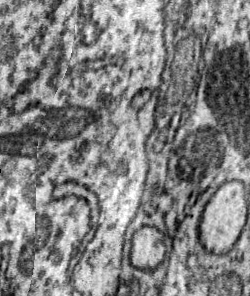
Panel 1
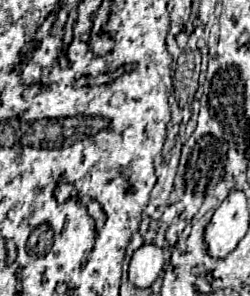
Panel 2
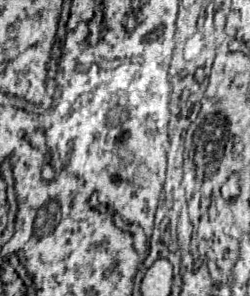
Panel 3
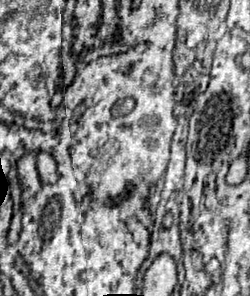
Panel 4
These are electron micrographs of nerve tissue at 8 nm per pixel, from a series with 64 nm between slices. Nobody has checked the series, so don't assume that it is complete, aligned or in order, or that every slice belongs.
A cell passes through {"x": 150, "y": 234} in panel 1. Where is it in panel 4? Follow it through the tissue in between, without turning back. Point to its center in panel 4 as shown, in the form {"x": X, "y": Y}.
{"x": 160, "y": 283}

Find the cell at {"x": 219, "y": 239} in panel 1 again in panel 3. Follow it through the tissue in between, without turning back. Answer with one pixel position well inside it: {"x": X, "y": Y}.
{"x": 231, "y": 189}

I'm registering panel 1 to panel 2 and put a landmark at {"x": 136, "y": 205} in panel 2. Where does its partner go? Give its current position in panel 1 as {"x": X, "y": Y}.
{"x": 138, "y": 193}

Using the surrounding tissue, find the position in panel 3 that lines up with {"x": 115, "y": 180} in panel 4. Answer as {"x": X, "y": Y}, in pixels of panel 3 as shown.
{"x": 116, "y": 188}

